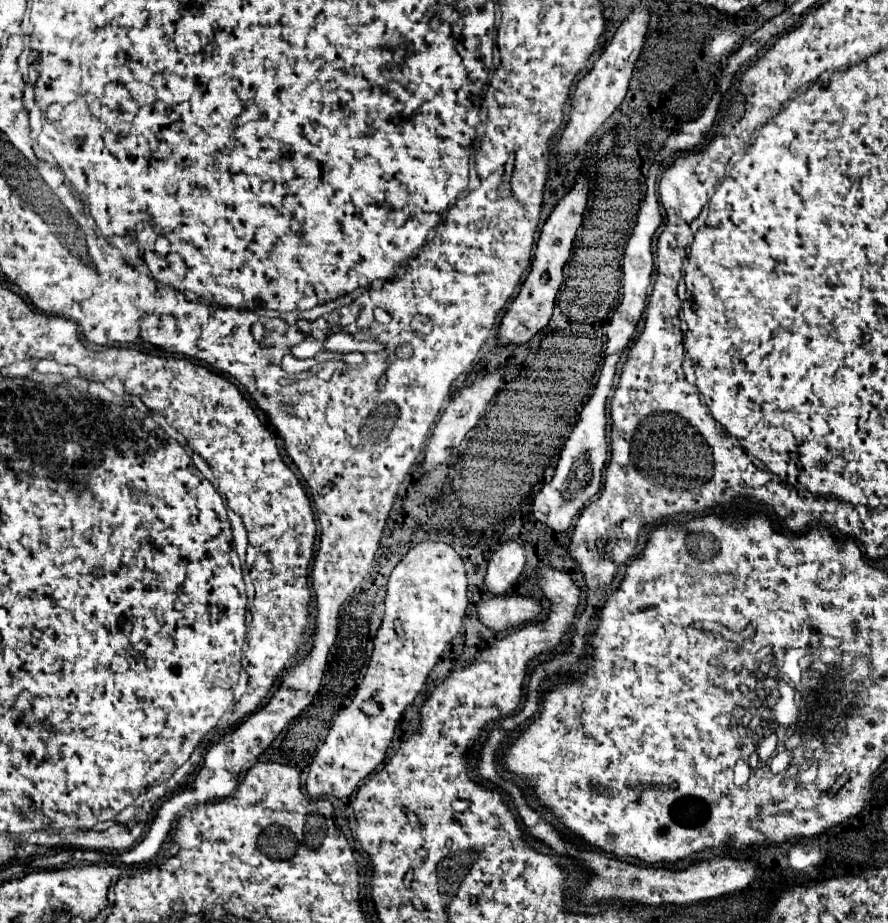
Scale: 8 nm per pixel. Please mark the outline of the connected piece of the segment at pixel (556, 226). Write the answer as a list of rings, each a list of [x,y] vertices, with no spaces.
[[[580,174],[576,186],[556,204],[556,208],[552,210],[550,218],[546,220],[546,224],[542,228],[542,234],[540,234],[538,244],[536,244],[536,254],[534,254],[534,260],[530,266],[530,274],[524,280],[520,294],[510,304],[508,312],[502,318],[502,324],[498,328],[498,344],[500,346],[526,344],[542,328],[546,328],[546,324],[552,316],[556,294],[558,294],[560,284],[562,284],[562,268],[564,268],[566,260],[570,258],[572,240],[576,236],[576,230],[582,224],[582,214],[586,208],[586,196],[588,196],[588,178],[584,174]]]

